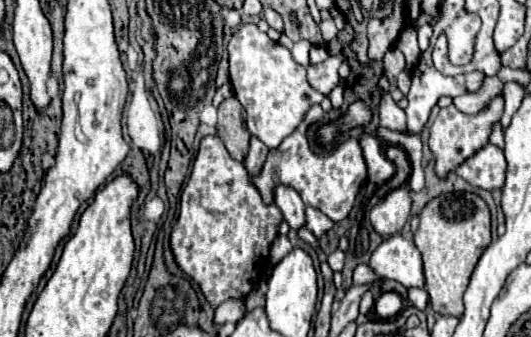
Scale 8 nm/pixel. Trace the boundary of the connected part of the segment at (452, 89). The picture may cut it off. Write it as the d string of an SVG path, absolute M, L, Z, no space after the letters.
M441 17L437 23L435 23L435 31L433 31L433 37L431 37L431 47L421 55L421 59L419 59L419 63L415 65L415 69L411 71L411 89L409 89L409 95L407 95L407 99L409 99L409 105L407 105L407 131L409 133L417 133L417 131L421 131L423 129L423 125L427 123L427 119L429 119L429 113L431 113L431 109L437 105L437 101L441 99L441 97L457 97L457 95L463 95L463 93L467 93L467 91L475 91L475 89L479 89L479 85L483 83L483 79L485 79L485 75L483 75L483 71L471 71L471 73L461 73L461 75L455 75L455 77L447 77L447 75L443 75L443 73L439 73L437 69L435 69L435 65L433 65L433 61L431 61L431 51L433 51L433 45L435 45L435 41L437 41L437 37L441 35L441 31L443 31L443 27L445 27L445 17Z

